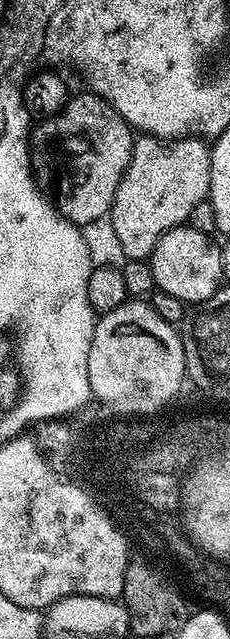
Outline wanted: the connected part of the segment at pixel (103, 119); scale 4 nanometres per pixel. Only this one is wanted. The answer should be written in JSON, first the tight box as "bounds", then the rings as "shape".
{"bounds":[29,90,133,226],"shape":[[[83,90],[80,96],[72,95],[55,116],[48,116],[42,122],[30,129],[29,147],[31,149],[31,166],[40,181],[52,176],[55,179],[55,192],[59,195],[57,207],[66,220],[80,226],[88,226],[94,220],[99,220],[111,211],[111,203],[117,194],[117,186],[125,174],[131,161],[131,146],[133,129],[115,107],[102,96],[96,96],[90,90]]]}

